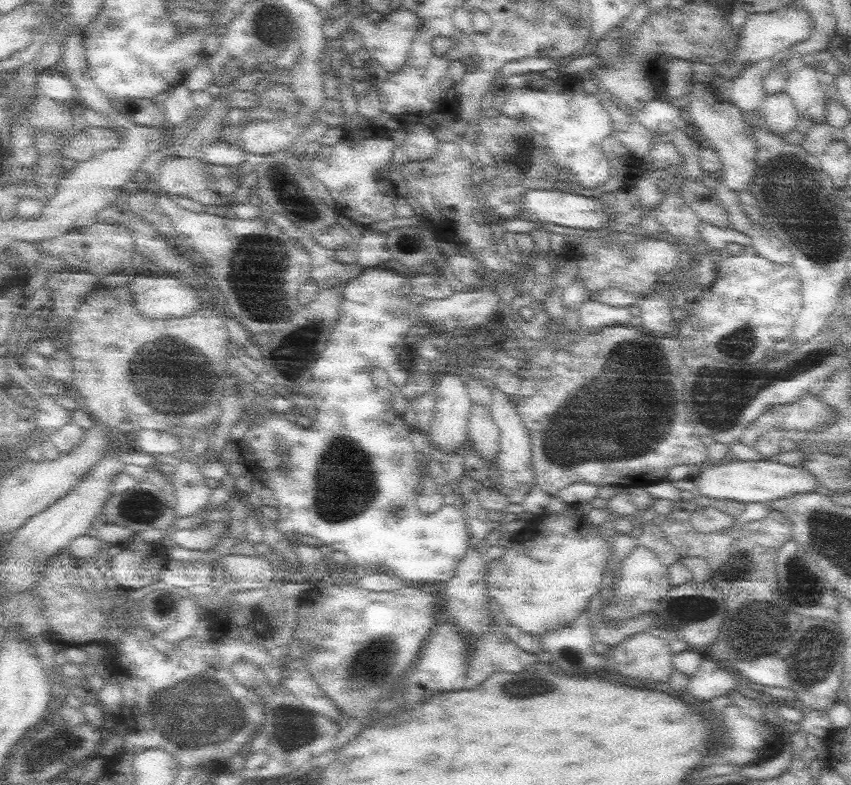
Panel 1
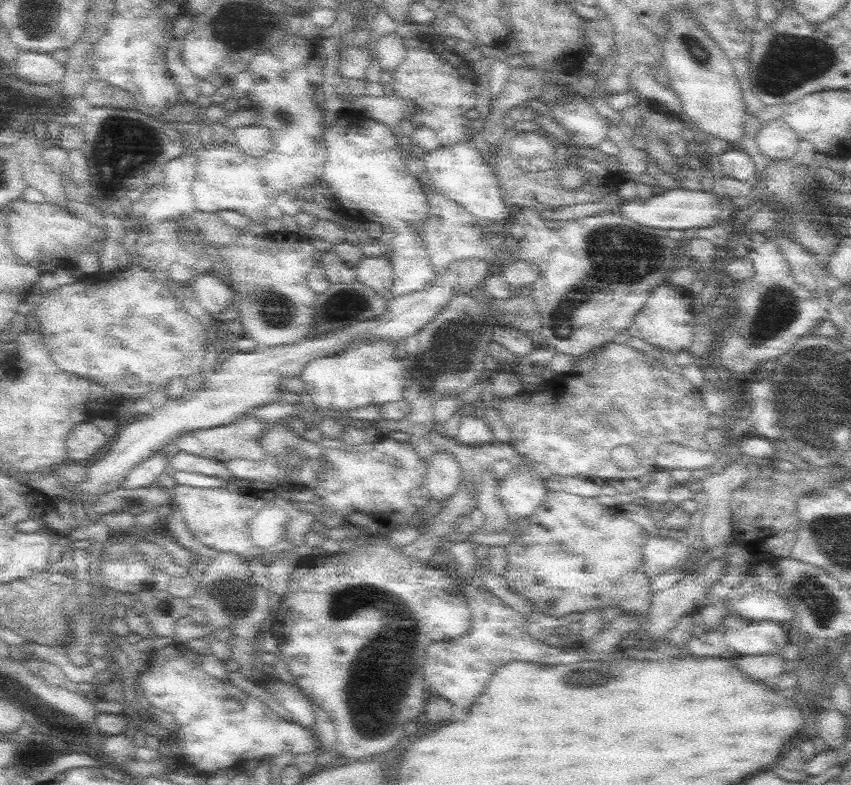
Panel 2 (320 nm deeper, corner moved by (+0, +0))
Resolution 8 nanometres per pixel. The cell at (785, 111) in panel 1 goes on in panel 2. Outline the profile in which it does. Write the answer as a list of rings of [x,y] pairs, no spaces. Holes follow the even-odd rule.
[[[783,118],[772,119],[755,136],[760,152],[768,160],[794,159],[798,150],[798,135]]]

